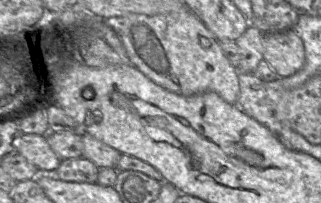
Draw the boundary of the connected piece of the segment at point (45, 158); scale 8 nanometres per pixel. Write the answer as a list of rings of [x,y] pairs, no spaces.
[[[20,133],[16,152],[32,163],[40,174],[54,174],[62,160],[51,149],[45,135]]]

